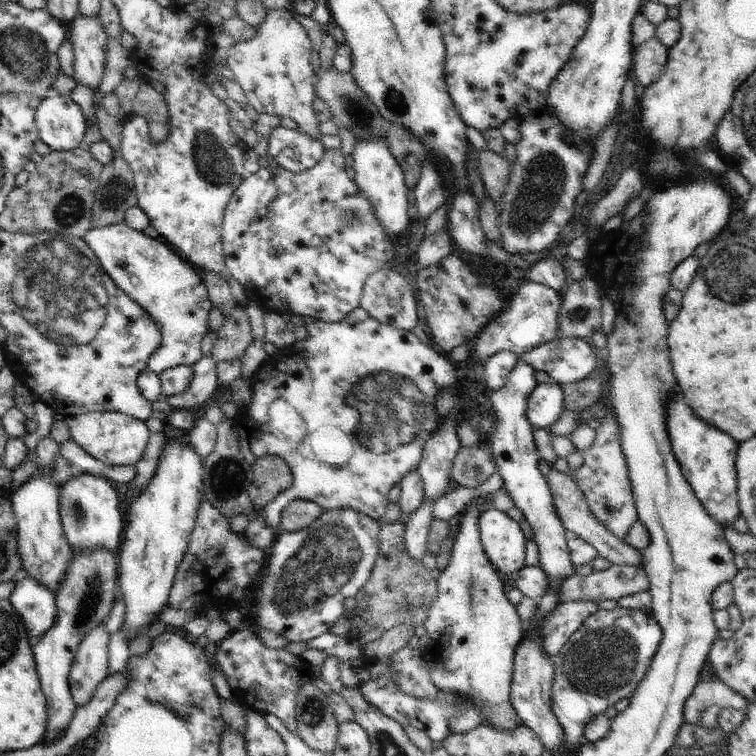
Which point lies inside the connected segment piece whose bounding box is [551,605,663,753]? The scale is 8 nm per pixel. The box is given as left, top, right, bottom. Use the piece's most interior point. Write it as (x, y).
(605, 660)

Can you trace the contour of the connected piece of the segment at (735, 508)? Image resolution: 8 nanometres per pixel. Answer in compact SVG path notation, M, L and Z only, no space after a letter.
M680 392L670 401L667 424L673 453L696 498L700 500L710 518L724 528L732 527L741 515L735 465L739 443L724 431L694 418L694 412L690 410L690 406L686 406L684 396Z

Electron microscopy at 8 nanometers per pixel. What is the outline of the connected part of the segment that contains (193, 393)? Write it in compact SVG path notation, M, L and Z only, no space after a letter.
M200 357L193 367L192 382L188 388L179 395L171 396L167 402L172 409L190 409L201 412L208 403L221 391L216 367L218 362L214 358Z

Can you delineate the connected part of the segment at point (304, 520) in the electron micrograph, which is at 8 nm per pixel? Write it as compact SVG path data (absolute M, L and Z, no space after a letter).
M294 499L281 512L278 532L298 532L314 522L325 510L316 503Z

